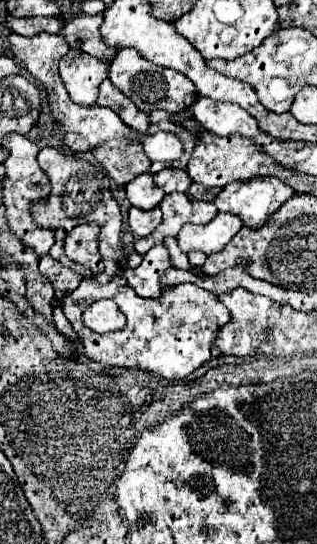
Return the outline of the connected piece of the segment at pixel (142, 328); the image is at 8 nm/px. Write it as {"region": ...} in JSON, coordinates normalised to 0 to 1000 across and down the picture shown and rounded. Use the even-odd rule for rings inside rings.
{"region":[[[287,507],[259,515],[249,528],[196,551],[196,570],[252,618],[233,629],[240,643],[265,647],[284,662],[303,662],[328,673],[461,680],[530,699],[587,695],[662,658],[688,658],[694,647],[675,640],[675,621],[688,621],[688,603],[726,588],[726,574],[713,574],[713,563],[688,551],[688,544],[618,522],[536,526],[517,533],[511,548],[467,551],[435,544],[391,511],[353,511],[341,522],[312,522]],[[322,548],[347,548],[372,559],[397,581],[397,603],[322,618],[284,610],[284,603],[265,599],[259,575],[290,559],[274,553]]]}

